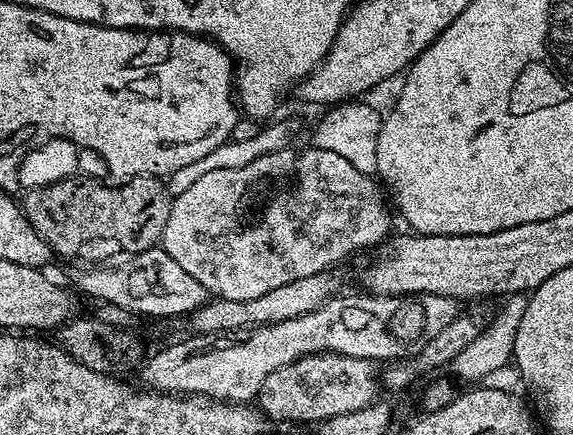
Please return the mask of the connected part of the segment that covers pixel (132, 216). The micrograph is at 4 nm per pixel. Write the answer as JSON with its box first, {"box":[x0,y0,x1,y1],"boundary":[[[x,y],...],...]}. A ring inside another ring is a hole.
{"box":[21,174,173,260],"boundary":[[[76,174],[43,188],[32,188],[21,200],[27,221],[41,238],[45,238],[56,257],[80,256],[83,260],[99,260],[118,252],[144,252],[162,241],[173,198],[160,177],[132,176],[126,182],[116,183],[119,184],[116,188],[81,177]]]}

